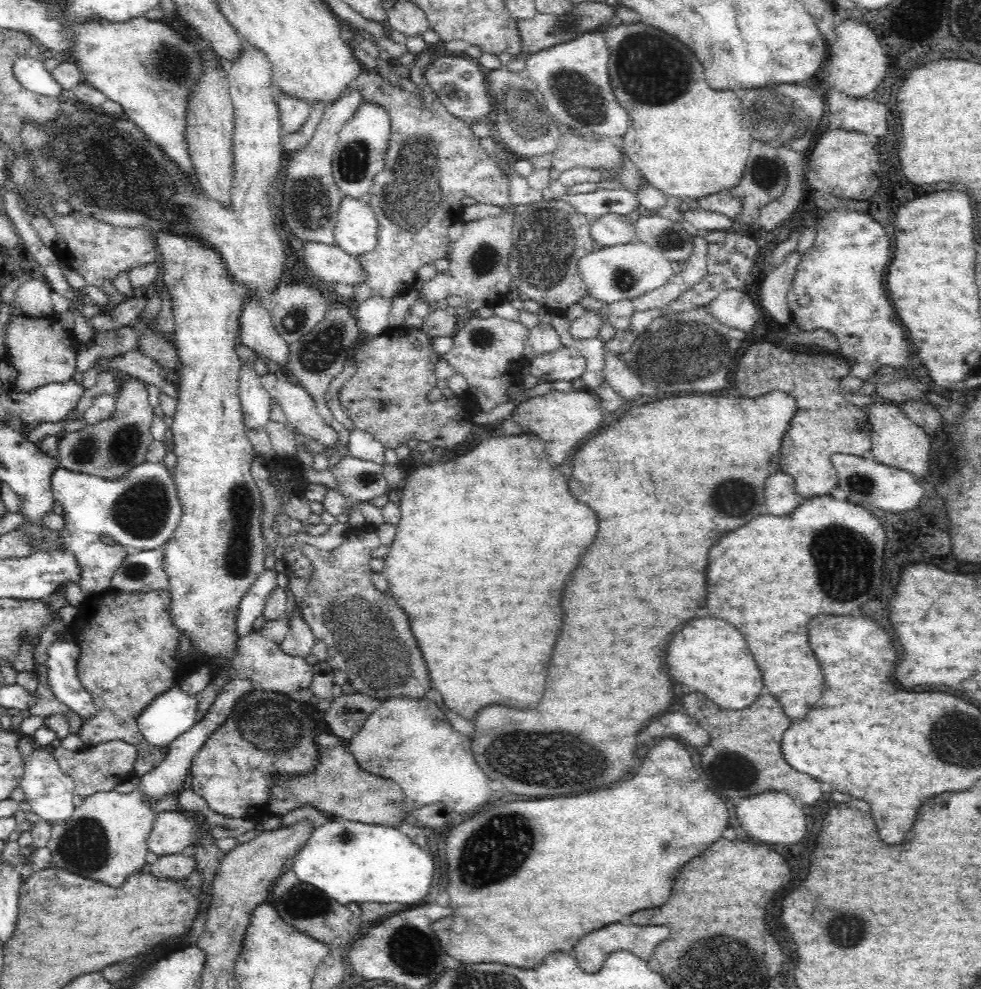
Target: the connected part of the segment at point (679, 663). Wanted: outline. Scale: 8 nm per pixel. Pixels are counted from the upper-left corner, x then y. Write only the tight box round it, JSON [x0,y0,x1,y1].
[666,620,764,711]

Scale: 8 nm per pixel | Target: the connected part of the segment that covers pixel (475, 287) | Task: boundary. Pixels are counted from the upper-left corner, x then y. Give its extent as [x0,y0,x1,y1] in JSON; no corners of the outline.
[417,213,514,311]

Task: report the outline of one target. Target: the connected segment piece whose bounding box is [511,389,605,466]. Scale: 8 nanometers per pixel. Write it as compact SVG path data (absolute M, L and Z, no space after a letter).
M585 389L565 393L550 391L543 396L532 397L518 404L511 414L511 419L522 428L522 434L537 436L543 440L550 462L560 466L570 458L572 450L584 438L588 438L602 426L604 412L597 396Z

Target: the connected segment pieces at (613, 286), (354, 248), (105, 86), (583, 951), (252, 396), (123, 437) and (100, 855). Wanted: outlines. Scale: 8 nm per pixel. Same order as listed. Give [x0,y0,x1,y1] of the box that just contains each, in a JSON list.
[[581,241,674,303],[335,196,377,258],[75,16,200,174],[574,922,668,972],[239,365,272,432],[58,374,154,477],[47,789,158,886]]

